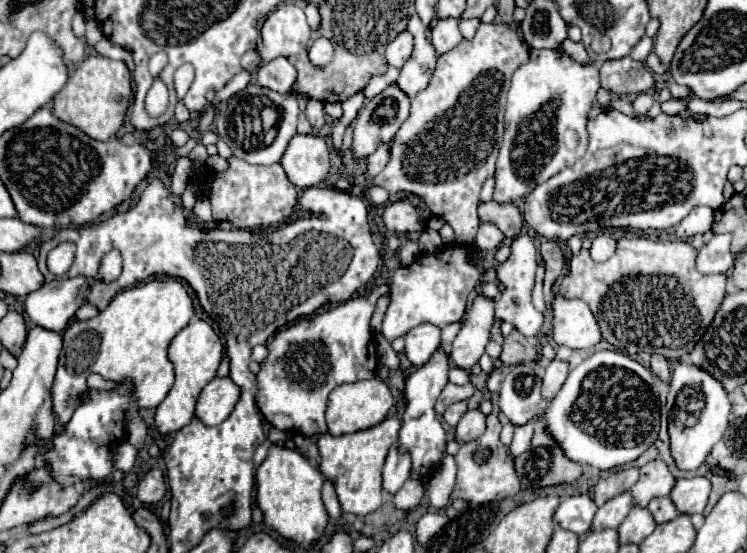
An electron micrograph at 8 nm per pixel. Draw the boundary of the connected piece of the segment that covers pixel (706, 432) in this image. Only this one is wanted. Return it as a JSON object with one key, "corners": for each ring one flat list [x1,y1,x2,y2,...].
{"corners":[[679,364,669,382,669,396,667,396,667,410,669,410,669,436,671,436,671,454,681,470,695,470,703,464,707,454,711,452,713,444,725,434,731,414,731,402,723,388,723,384,701,370,695,364]]}

